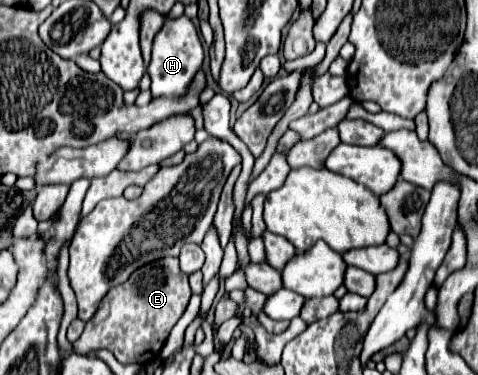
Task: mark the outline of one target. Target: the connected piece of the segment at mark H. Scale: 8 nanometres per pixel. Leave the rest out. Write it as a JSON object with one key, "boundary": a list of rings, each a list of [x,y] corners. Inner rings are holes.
{"boundary":[[[180,16],[176,20],[166,20],[160,34],[156,34],[156,42],[152,48],[152,62],[148,66],[148,74],[152,78],[152,88],[150,88],[152,98],[184,96],[194,76],[202,68],[202,60],[204,60],[204,50],[192,20],[186,16]]]}

